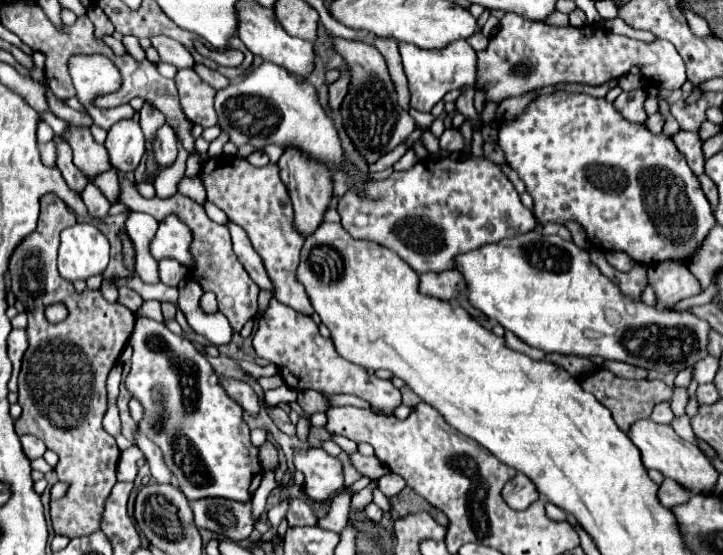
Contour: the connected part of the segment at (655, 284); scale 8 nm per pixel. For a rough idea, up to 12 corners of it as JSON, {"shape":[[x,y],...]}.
{"shape":[[686,264],[648,266],[648,284],[662,306],[702,292]]}

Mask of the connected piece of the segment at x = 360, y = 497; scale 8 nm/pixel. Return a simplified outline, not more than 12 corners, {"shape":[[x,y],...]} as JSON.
{"shape":[[372,480],[352,498],[354,508],[364,510],[372,502],[378,480]]}

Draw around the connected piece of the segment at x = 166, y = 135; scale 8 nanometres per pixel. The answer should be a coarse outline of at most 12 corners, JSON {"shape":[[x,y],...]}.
{"shape":[[164,124],[154,138],[160,166],[172,166],[178,156],[178,142]]}

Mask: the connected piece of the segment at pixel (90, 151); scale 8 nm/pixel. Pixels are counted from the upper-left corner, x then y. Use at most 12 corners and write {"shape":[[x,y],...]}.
{"shape":[[68,124],[62,140],[84,176],[110,170],[106,148],[88,128]]}

